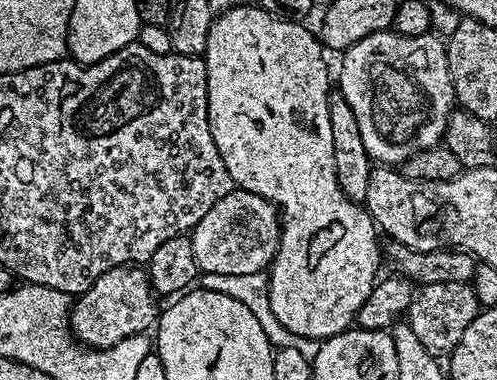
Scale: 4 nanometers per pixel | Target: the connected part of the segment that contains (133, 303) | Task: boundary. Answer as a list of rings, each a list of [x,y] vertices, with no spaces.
[[[122,266],[120,268],[112,268],[104,272],[87,291],[82,292],[80,296],[76,297],[75,303],[71,308],[69,327],[74,337],[84,347],[90,350],[110,348],[119,342],[123,342],[123,338],[131,338],[132,336],[148,333],[159,319],[157,303],[159,303],[158,297],[153,291],[149,281],[149,273],[144,267]]]

